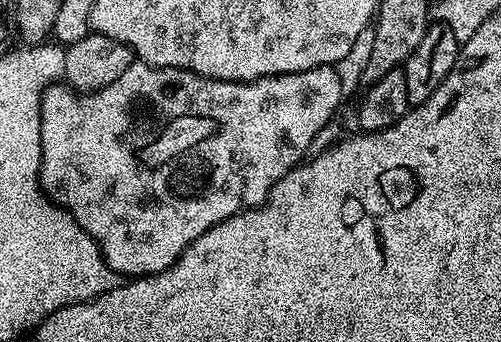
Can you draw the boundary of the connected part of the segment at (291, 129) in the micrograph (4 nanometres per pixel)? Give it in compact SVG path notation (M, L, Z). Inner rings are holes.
M136 59L136 60L133 60L133 63L132 63L132 65L131 65L131 66L130 66L130 67L126 67L126 71L122 71L122 75L118 75L118 79L114 79L114 83L110 83L110 84L109 84L109 85L107 85L107 86L106 86L106 87L102 87L102 88L101 88L101 89L98 89L98 90L96 90L96 92L95 92L95 93L78 93L78 92L76 92L76 90L75 90L75 89L73 89L73 88L72 88L72 86L71 86L71 85L69 85L69 84L67 84L67 83L53 83L53 84L51 84L51 85L49 85L49 86L48 86L48 88L47 88L47 89L45 89L45 90L44 90L44 98L43 98L43 99L42 99L42 103L41 103L41 104L40 104L40 118L41 118L41 119L42 119L42 155L43 155L43 156L44 156L44 157L43 157L43 159L42 159L42 160L40 160L40 187L41 187L41 189L43 189L43 190L44 190L44 192L45 192L45 194L46 194L46 195L47 195L47 196L48 196L48 198L50 198L50 200L51 200L51 201L54 201L54 202L56 202L56 204L58 204L58 205L61 205L61 206L62 206L62 207L63 207L63 208L64 208L64 210L65 210L65 211L67 211L67 213L69 213L69 215L71 215L71 216L72 216L72 217L73 217L73 218L74 218L74 219L75 219L75 221L76 221L76 222L77 222L77 223L78 223L78 227L82 227L82 231L86 231L86 232L87 232L87 233L88 233L88 234L89 234L89 235L90 235L90 239L94 239L94 243L98 243L98 247L99 247L99 248L100 248L100 250L101 250L101 251L102 251L102 255L103 255L103 256L104 256L104 262L106 262L106 263L107 263L107 265L109 265L109 267L110 267L110 268L111 268L111 269L112 269L112 270L114 270L114 271L115 271L115 272L116 272L116 273L119 273L119 274L121 274L121 275L123 275L123 276L124 276L124 277L125 277L125 278L128 278L128 279L135 279L135 278L137 278L137 277L147 277L147 276L148 276L148 274L149 274L149 273L161 273L161 272L162 272L162 271L166 271L166 270L167 270L167 269L169 269L169 268L170 268L170 266L171 266L171 265L173 265L173 264L174 264L174 262L176 262L176 261L177 261L177 259L178 259L178 258L179 258L179 257L181 257L181 256L182 256L182 254L184 254L184 252L185 252L185 251L186 251L186 247L190 247L190 243L194 243L194 239L198 239L198 235L202 235L202 234L203 234L203 233L205 233L205 232L206 232L206 231L210 231L210 229L211 229L211 228L212 228L212 227L214 227L214 226L215 226L215 225L217 225L217 224L218 224L218 223L222 223L222 222L223 222L223 221L225 221L225 220L226 220L226 219L230 219L230 218L231 218L231 217L232 217L232 216L234 216L234 215L235 215L235 213L242 213L242 212L244 212L244 210L245 210L245 209L259 209L259 208L260 208L260 206L261 206L261 205L263 205L263 204L264 204L264 201L265 201L265 200L266 200L266 198L268 198L268 196L269 196L269 195L270 195L270 191L271 191L271 190L272 190L272 189L273 189L273 187L274 187L274 186L275 186L275 185L276 185L276 184L277 184L277 183L278 183L278 179L282 179L282 178L283 178L283 177L284 177L284 176L285 176L285 175L286 175L286 174L287 174L287 173L288 173L288 172L289 172L289 171L291 171L291 169L294 169L294 168L296 168L296 166L297 166L297 165L299 165L299 164L301 164L301 162L303 162L303 161L304 161L304 160L305 160L305 158L307 158L307 157L308 157L308 156L309 156L309 153L308 153L308 148L310 148L310 147L311 147L311 145L312 145L312 144L314 144L314 143L315 143L315 141L316 141L316 136L318 136L318 135L319 135L319 133L320 133L320 132L322 132L322 131L323 131L323 129L324 129L324 128L326 128L326 127L327 127L327 125L328 125L328 124L330 124L330 123L331 123L331 121L332 121L332 116L334 116L334 115L335 115L335 113L336 113L336 108L338 108L338 107L339 107L339 105L340 105L340 100L342 100L342 99L343 99L343 97L344 97L344 85L343 85L343 83L342 83L342 82L340 82L340 77L339 77L339 75L338 75L338 74L336 74L336 72L337 72L337 70L336 70L336 69L335 69L335 68L333 68L333 66L331 66L331 65L323 65L323 66L322 66L322 67L314 67L314 68L313 68L313 69L311 69L311 70L310 70L310 71L294 71L294 72L293 72L293 73L283 73L283 74L282 74L282 75L274 75L274 76L273 76L273 77L263 77L263 78L262 78L262 79L258 79L258 80L257 80L257 81L219 81L219 80L218 80L218 79L210 79L210 78L209 78L209 77L203 77L203 76L202 76L202 75L198 75L198 74L197 74L197 73L191 73L191 71L190 71L190 70L188 70L188 69L163 69L163 68L162 68L162 67L158 67L158 66L157 66L157 65L148 65L148 64L147 64L147 63L145 63L145 62L144 62L144 61L142 61L142 60L139 60L139 59Z

